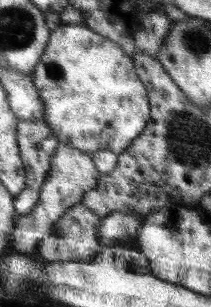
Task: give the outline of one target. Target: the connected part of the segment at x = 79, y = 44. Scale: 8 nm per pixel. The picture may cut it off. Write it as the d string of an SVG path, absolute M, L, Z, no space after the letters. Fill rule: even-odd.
M65 24L51 32L46 53L34 68L33 84L41 96L46 110L43 120L55 132L60 144L92 154L107 150L116 155L126 153L131 144L141 136L149 121L150 104L145 86L138 78L133 59L110 38L96 34L84 24Z

